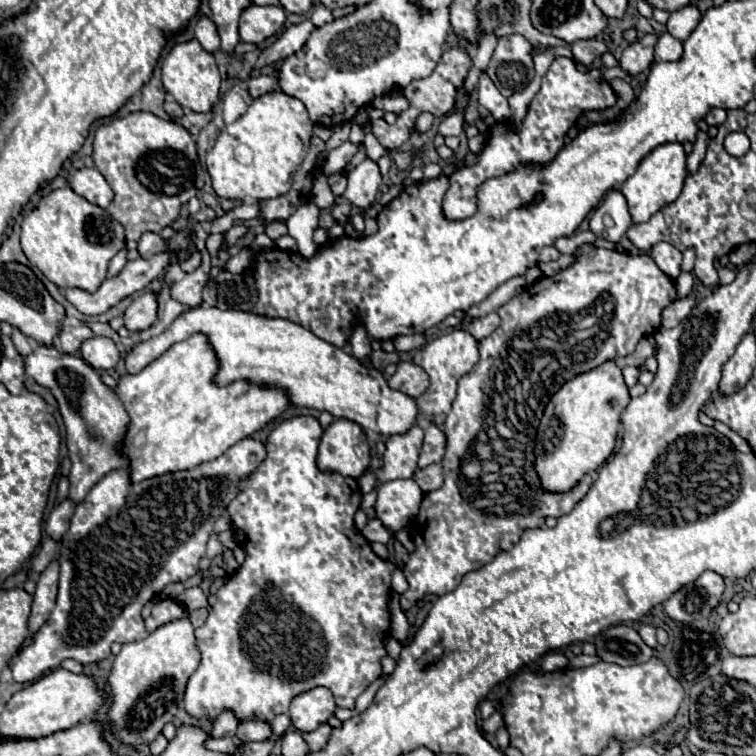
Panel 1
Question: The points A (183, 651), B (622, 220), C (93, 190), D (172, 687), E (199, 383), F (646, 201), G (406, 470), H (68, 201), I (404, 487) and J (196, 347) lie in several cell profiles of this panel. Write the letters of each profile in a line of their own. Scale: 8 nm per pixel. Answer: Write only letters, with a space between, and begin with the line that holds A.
A D
B
C
E J
F
G
H
I

